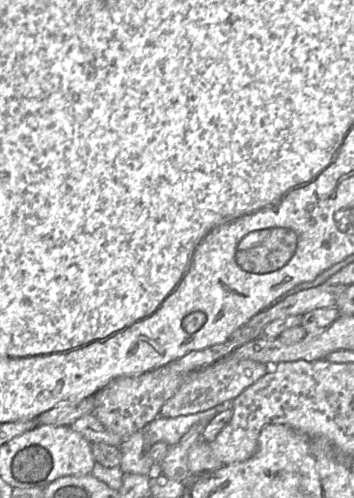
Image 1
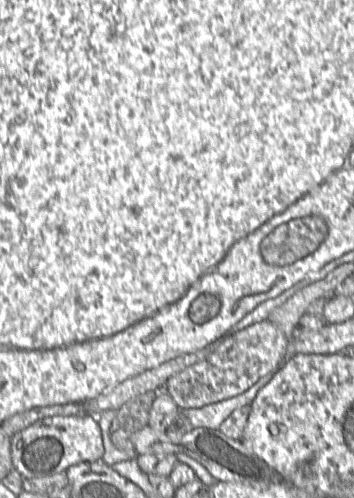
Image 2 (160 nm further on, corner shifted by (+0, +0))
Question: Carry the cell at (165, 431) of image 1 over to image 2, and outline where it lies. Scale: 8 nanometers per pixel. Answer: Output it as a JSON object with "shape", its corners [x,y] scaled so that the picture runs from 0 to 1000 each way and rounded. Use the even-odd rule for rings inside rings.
{"shape":[[[768,745],[737,757],[692,787],[610,809],[579,813],[568,819],[508,823],[537,843],[545,859],[616,861],[627,847],[669,819],[709,811],[732,783],[749,775],[777,747]]]}

